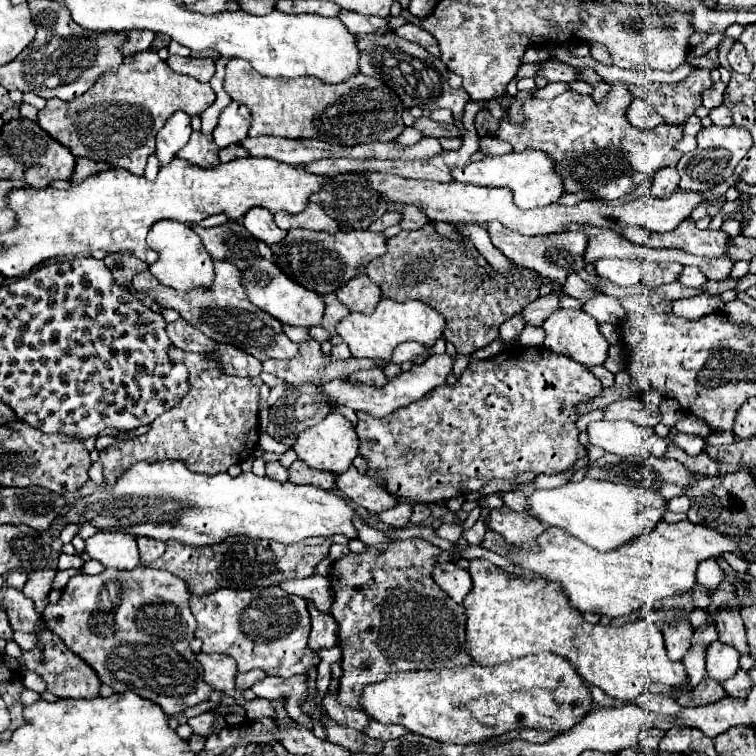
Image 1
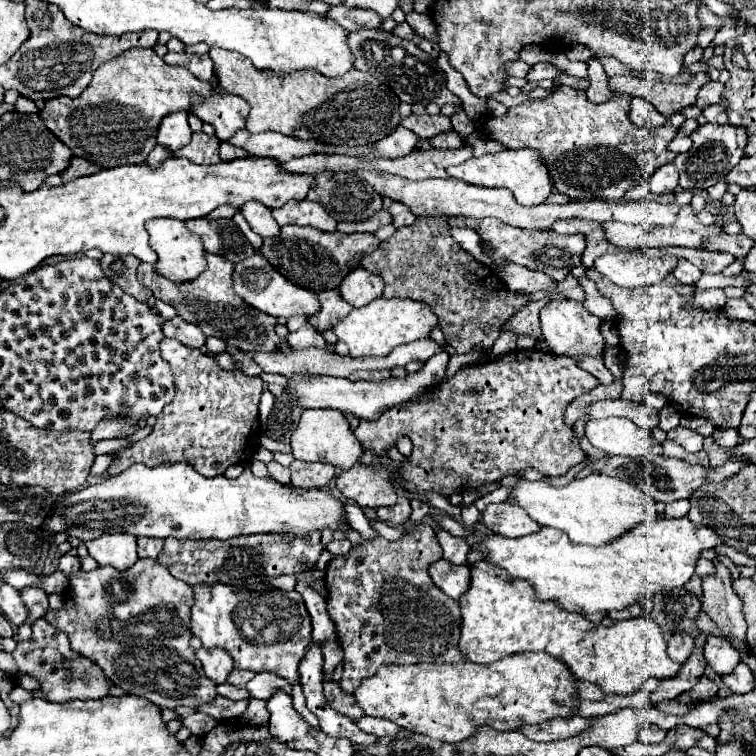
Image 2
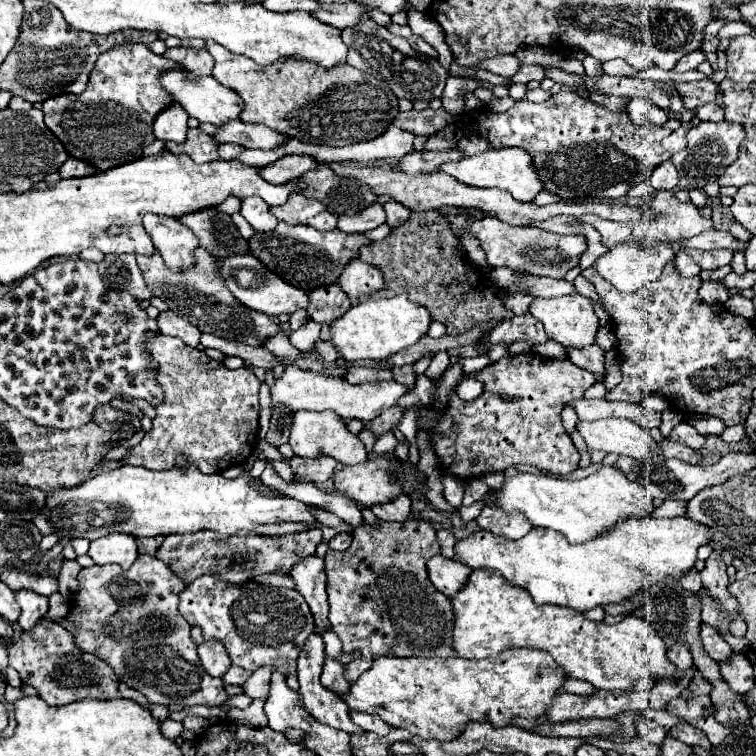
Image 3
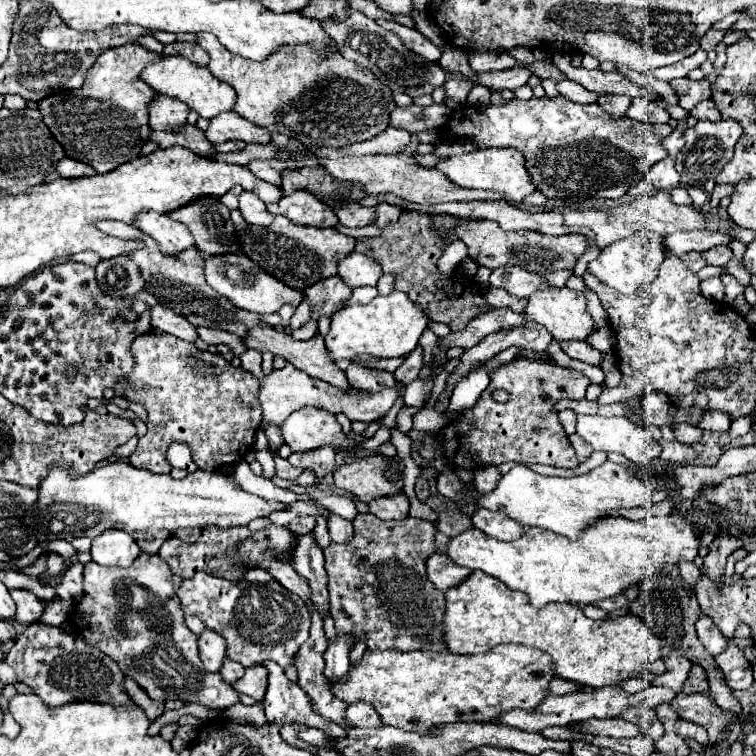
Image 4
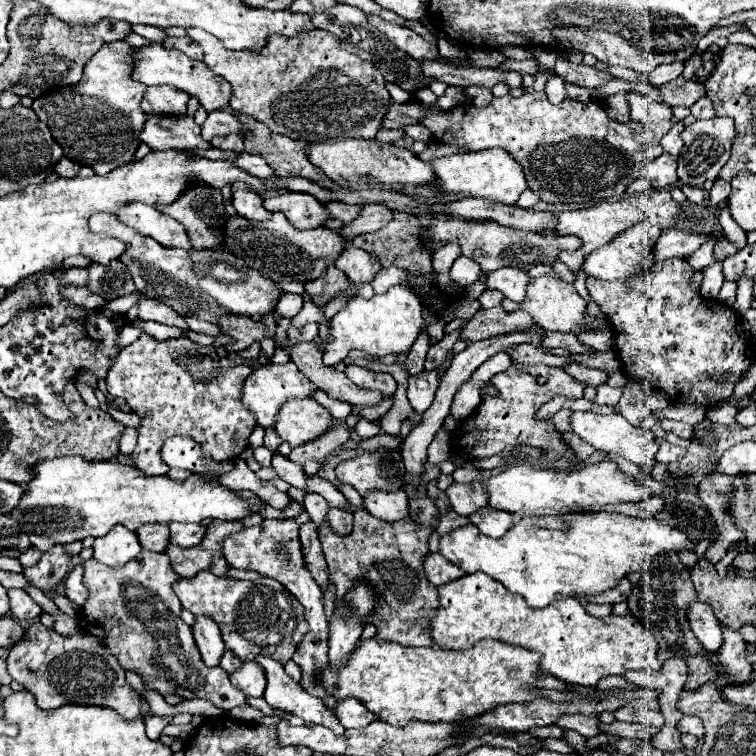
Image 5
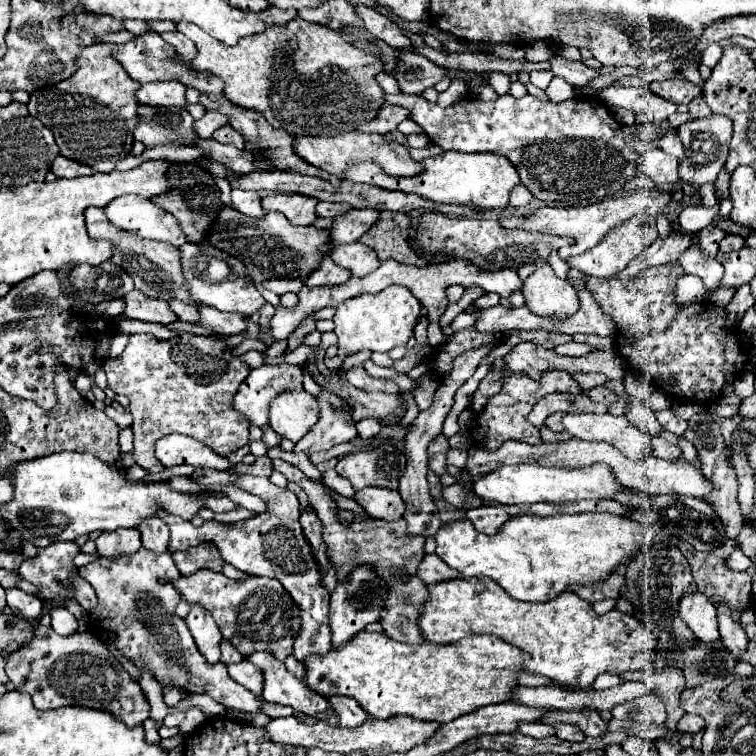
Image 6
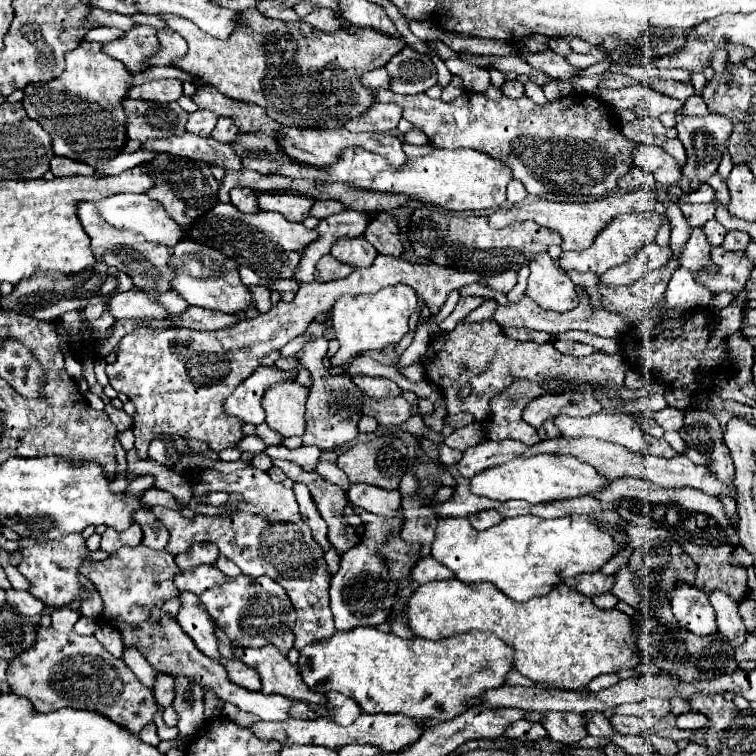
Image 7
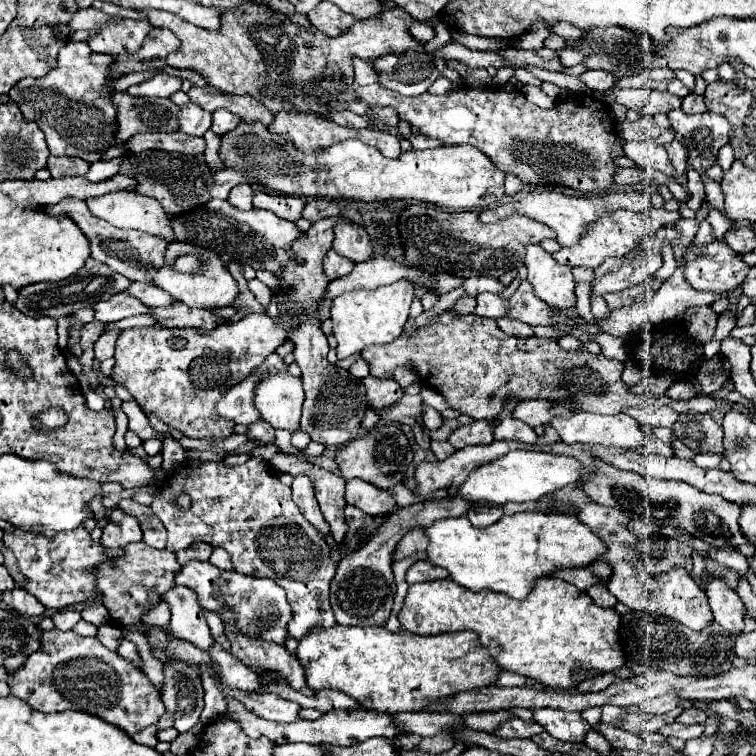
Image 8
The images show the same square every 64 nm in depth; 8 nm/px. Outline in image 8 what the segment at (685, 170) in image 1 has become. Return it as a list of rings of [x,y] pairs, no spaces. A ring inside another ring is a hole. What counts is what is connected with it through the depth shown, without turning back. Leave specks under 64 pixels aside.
[[[680,108],[668,114],[670,126],[686,138],[690,150],[690,166],[698,172],[708,170],[718,154],[718,150],[728,144],[730,124],[720,114],[694,114],[688,116]]]

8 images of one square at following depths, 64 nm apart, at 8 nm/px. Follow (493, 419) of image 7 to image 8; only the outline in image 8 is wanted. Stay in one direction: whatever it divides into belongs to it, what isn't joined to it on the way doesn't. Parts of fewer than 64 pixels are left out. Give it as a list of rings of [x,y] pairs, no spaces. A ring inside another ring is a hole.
[[[510,412],[500,414],[500,424],[494,430],[494,438],[496,440],[516,440],[524,444],[536,444],[538,440],[536,432],[530,426],[526,426],[524,422],[512,418]]]

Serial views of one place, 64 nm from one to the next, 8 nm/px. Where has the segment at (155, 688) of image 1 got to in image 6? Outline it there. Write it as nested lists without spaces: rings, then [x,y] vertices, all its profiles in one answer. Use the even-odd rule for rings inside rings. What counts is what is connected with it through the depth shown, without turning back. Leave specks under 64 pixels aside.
[[[140,548],[134,556],[118,556],[116,560],[100,558],[80,566],[78,574],[88,580],[98,594],[98,606],[90,612],[90,630],[94,624],[96,630],[112,632],[116,648],[120,648],[120,652],[136,666],[150,668],[160,684],[178,686],[182,692],[208,694],[224,708],[264,714],[262,698],[252,696],[252,692],[236,684],[222,662],[208,664],[198,652],[184,620],[174,614],[180,592],[176,592],[172,582],[180,572],[168,552],[156,554]]]

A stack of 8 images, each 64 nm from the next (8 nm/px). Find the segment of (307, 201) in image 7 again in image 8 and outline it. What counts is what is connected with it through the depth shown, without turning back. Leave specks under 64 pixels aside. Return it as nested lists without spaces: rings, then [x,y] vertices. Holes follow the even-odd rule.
[[[256,192],[252,204],[256,208],[272,210],[276,216],[294,222],[302,216],[302,208],[306,200],[302,200],[300,196],[276,196],[276,194],[266,194],[266,192]]]

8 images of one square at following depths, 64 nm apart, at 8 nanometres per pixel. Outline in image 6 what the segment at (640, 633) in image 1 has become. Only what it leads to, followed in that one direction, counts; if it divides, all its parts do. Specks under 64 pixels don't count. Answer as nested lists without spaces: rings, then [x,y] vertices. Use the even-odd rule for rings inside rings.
[[[484,576],[446,580],[446,582],[430,584],[426,588],[428,588],[428,600],[422,604],[420,616],[416,620],[424,640],[434,642],[434,644],[450,644],[468,634],[494,634],[530,656],[522,666],[524,672],[542,674],[550,678],[556,686],[586,690],[596,680],[596,676],[602,672],[622,674],[626,670],[646,670],[654,664],[654,648],[656,648],[654,636],[636,618],[620,610],[596,614],[592,610],[592,604],[578,598],[574,592],[562,592],[560,596],[548,602],[528,604],[528,602],[520,602],[520,600],[506,596],[498,584],[494,584],[492,580]]]

